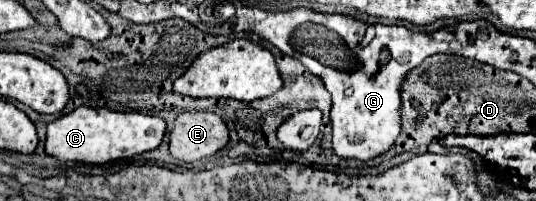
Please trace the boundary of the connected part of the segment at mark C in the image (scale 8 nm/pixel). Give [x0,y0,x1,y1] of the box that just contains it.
[46,107,166,165]

